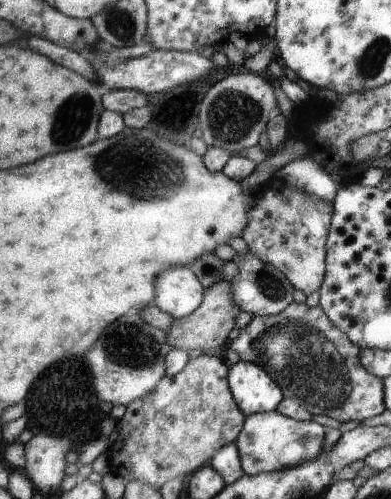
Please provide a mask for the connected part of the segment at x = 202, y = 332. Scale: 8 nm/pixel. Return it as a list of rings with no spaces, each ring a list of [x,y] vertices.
[[[224,279],[208,287],[204,303],[191,316],[173,318],[171,315],[167,315],[165,311],[161,311],[156,305],[145,306],[145,309],[140,311],[140,315],[145,322],[157,329],[166,331],[168,342],[172,345],[172,348],[185,349],[188,352],[197,348],[204,350],[221,347],[240,313],[240,306],[233,298],[233,285]]]

